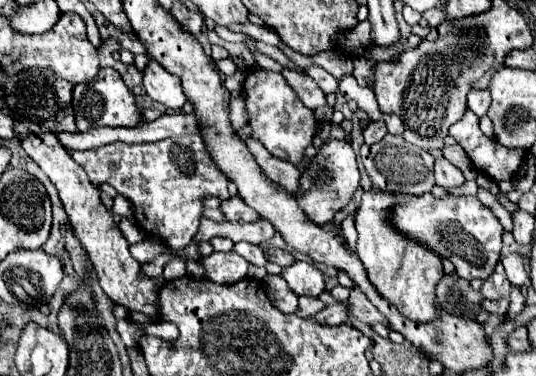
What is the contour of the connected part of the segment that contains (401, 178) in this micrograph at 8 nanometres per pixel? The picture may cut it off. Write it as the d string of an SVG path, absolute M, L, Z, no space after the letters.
M386 134L380 142L372 146L360 144L360 158L368 172L368 178L380 190L394 192L394 194L422 194L434 188L434 172L432 172L434 156L430 156L426 150L406 144L402 136Z

